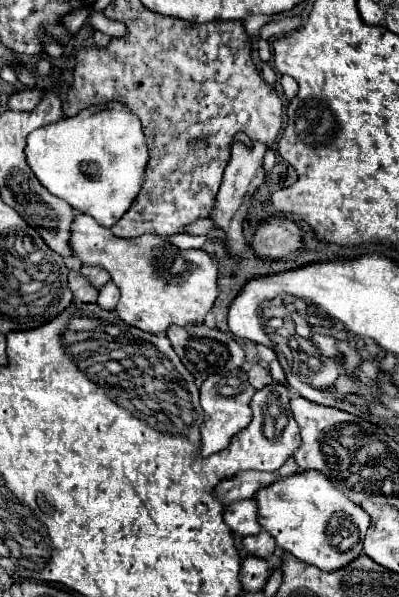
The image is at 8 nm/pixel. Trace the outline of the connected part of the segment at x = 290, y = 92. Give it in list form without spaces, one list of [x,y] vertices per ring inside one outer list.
[[[283,75],[283,77],[279,79],[279,83],[281,83],[281,87],[283,87],[285,99],[293,99],[295,93],[297,93],[297,81],[295,81],[293,77],[289,77],[289,75]]]

